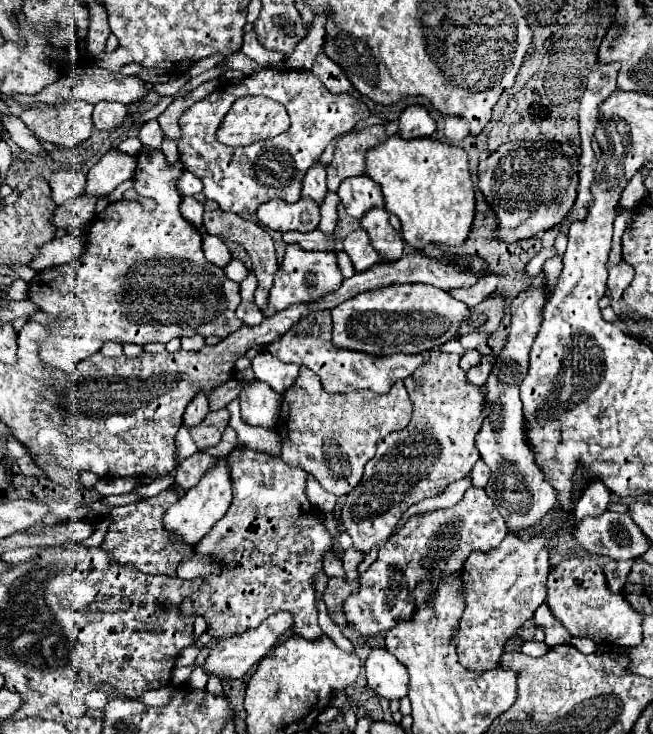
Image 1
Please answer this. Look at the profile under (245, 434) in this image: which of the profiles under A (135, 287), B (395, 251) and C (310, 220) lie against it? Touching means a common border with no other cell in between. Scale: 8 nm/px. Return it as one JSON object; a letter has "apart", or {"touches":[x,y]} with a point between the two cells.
{"A":"apart","B":"apart","C":"apart"}

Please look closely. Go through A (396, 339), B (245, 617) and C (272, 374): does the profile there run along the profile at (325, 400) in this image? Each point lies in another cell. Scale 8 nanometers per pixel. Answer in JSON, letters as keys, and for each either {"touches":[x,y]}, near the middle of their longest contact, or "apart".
{"A":"apart","B":{"touches":[294,466]},"C":{"touches":[293,382]}}

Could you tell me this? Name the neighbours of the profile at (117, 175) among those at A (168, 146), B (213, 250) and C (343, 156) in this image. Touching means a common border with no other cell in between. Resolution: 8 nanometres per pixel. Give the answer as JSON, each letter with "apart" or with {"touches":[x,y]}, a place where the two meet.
{"A":"apart","B":"apart","C":"apart"}

